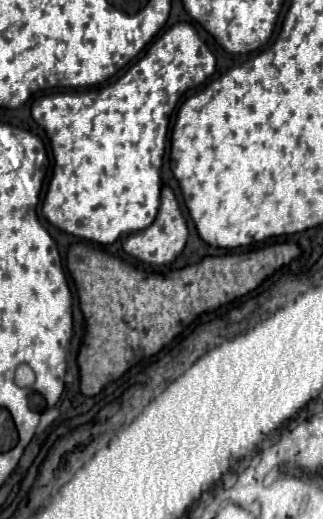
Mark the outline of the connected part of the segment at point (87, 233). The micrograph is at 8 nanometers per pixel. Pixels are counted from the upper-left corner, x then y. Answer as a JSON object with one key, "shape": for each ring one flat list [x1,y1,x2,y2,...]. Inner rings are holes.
{"shape":[[180,22,176,26,172,26,170,30,166,30,150,48,148,52,144,54,144,58,140,58,122,78,106,84,106,86,100,86,100,88,90,88,90,90,78,90,78,92,60,92,60,94,52,94,52,96,42,96,33,103,31,109,31,115,33,119,46,130,48,138,50,138,50,146,52,146,52,154,54,154,54,174,52,174,52,180,50,180,50,186,48,186,48,192,46,192,46,198,44,198,44,204,42,204,42,214,44,218,54,224,56,228,72,234,72,236,78,236,78,238,86,238,90,242,96,242,96,244,114,244,118,238,126,236,126,234,134,234,136,230,144,230,148,228,156,214,158,214,160,206,160,166,162,166,162,156,164,156,166,141,168,138,168,126,170,126,170,116,178,104,178,100,190,90,190,88,196,88,200,86,204,80,208,80,212,74,214,74,214,68,216,68,216,60,210,52,210,48,198,38,196,30,192,24,186,24,186,22]]}

